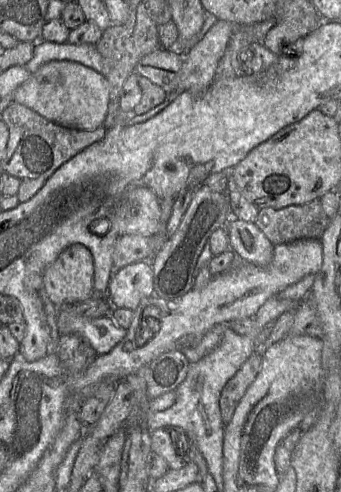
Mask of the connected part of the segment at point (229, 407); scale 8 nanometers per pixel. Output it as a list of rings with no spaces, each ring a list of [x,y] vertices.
[[[253,352],[223,387],[219,398],[219,408],[224,425],[232,419],[237,404],[259,372],[261,360],[262,355]]]

